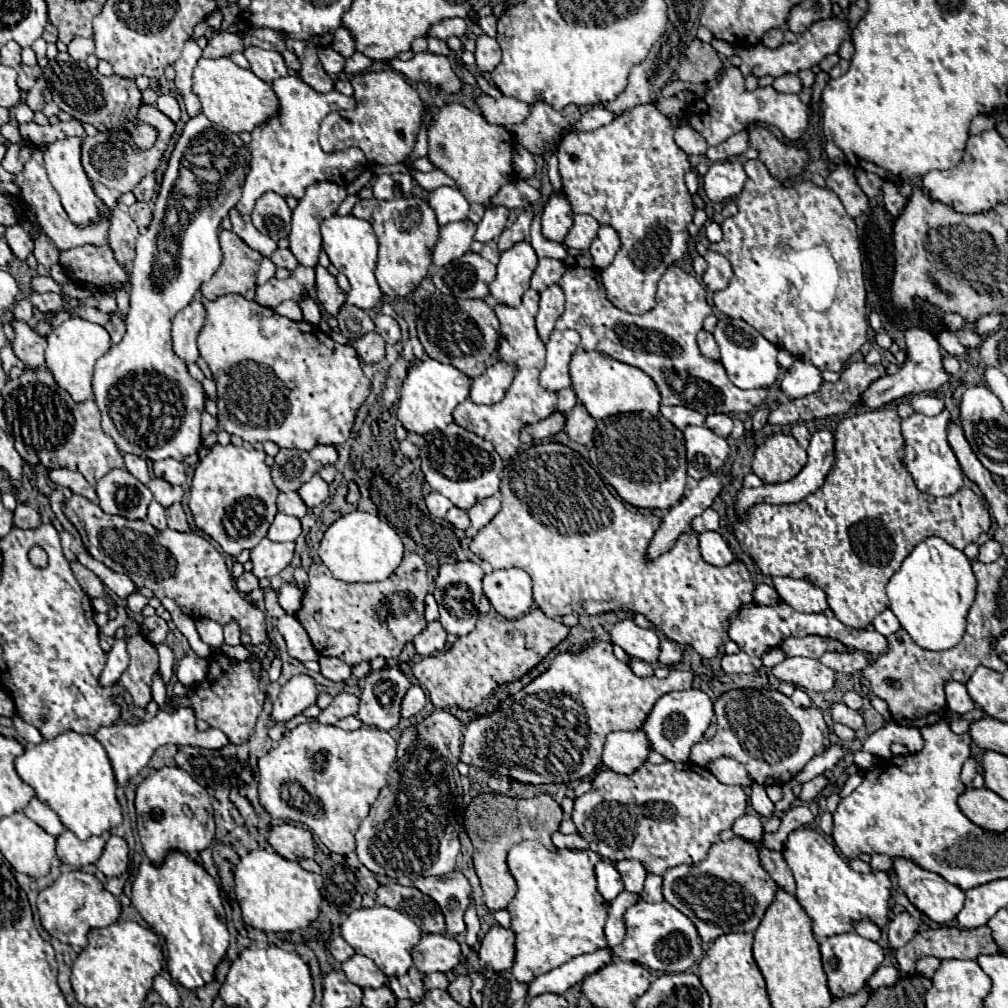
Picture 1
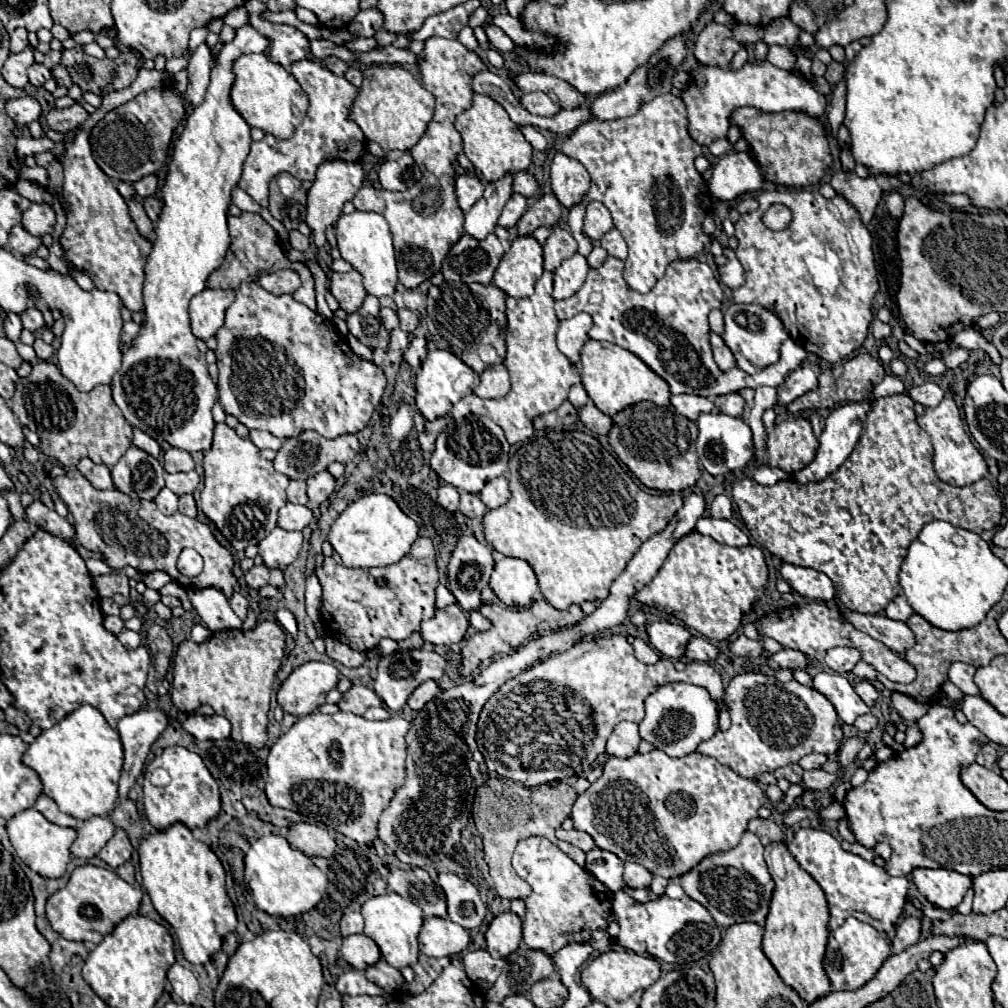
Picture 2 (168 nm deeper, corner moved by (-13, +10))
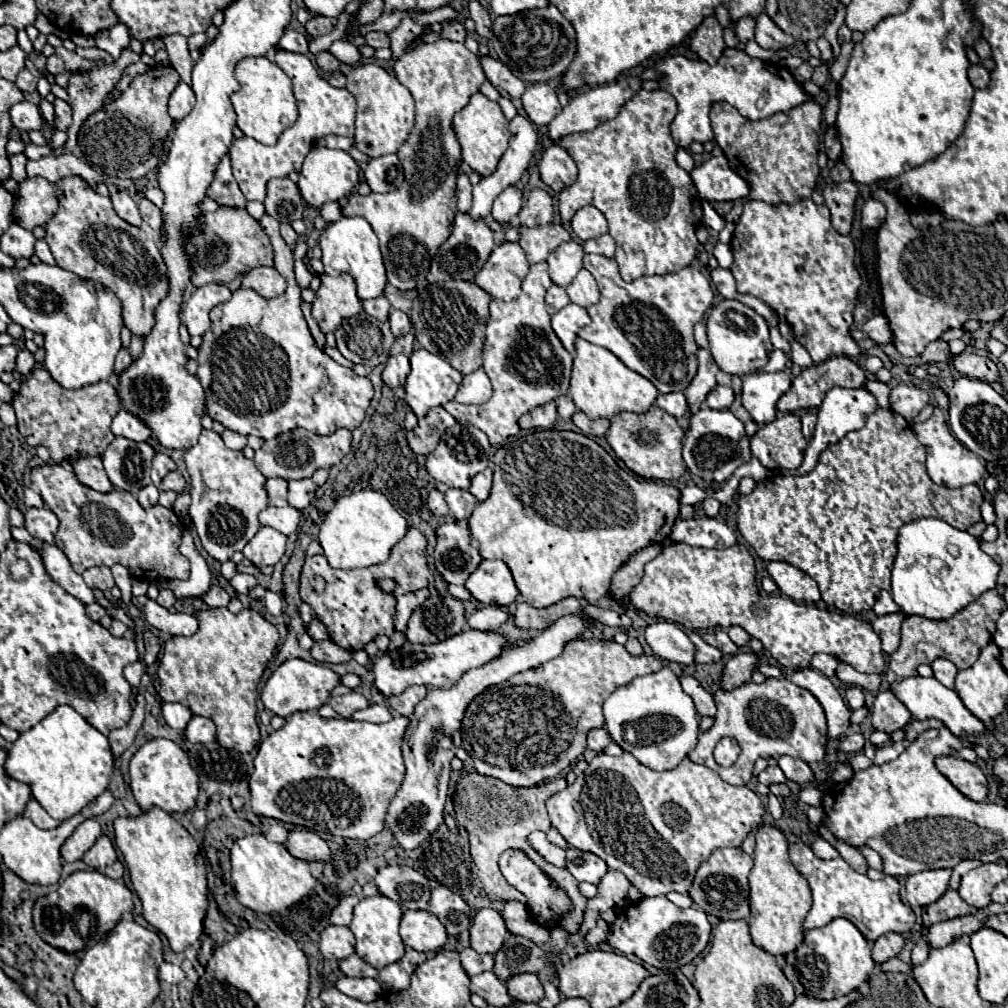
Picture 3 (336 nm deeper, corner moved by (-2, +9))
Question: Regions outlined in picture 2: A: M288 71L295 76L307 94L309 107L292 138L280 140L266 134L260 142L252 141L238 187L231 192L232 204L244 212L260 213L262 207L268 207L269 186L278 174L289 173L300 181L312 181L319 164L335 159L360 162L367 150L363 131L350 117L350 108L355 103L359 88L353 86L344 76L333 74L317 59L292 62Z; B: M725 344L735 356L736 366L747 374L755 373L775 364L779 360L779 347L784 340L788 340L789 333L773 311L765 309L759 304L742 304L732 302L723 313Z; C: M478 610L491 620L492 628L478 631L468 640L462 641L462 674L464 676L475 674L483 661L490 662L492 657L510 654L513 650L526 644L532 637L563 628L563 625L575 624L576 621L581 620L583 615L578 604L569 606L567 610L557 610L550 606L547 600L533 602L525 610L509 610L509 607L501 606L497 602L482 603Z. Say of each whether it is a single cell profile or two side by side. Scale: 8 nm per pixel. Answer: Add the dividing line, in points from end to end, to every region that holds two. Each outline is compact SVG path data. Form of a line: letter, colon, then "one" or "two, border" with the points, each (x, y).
A: two, border (238, 187), (241, 187), (262, 206)
B: one
C: one

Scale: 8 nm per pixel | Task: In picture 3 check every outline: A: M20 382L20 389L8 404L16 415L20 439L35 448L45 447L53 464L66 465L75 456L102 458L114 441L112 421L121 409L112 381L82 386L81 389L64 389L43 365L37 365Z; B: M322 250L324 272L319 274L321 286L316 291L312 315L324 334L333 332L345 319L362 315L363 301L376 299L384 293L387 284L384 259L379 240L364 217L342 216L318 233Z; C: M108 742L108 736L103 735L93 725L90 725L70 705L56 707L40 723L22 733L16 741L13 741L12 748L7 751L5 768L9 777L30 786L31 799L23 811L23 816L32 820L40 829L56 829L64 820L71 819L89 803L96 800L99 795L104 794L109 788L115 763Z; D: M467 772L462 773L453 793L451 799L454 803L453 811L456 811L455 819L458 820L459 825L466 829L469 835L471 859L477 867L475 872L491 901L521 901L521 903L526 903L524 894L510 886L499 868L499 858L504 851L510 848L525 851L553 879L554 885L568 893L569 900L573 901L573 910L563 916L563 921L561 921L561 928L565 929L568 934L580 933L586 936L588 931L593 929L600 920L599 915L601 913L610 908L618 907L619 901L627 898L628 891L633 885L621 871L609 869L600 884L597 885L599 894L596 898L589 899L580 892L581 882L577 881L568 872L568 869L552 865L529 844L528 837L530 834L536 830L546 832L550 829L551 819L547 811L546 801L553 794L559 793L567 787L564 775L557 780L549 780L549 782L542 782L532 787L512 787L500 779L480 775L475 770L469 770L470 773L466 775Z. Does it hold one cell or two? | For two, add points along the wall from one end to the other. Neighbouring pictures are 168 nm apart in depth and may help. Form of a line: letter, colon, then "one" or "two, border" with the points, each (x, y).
A: one
B: two, border (324, 272), (331, 275), (347, 272), (352, 277), (355, 283), (356, 295), (362, 302)
C: two, border (31, 798), (51, 816), (62, 821)
D: two, border (589, 899), (584, 910), (583, 920), (580, 923), (579, 932)

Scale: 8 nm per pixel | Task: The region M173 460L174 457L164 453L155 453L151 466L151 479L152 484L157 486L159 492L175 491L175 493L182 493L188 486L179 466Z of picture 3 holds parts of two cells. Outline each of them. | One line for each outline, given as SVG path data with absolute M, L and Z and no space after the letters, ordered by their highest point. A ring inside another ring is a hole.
M155 453L151 466L151 479L153 485L160 485L160 482L166 474L176 471L179 466L174 463L174 457L170 457L164 453Z
M177 469L176 471L171 471L166 474L164 479L160 482L160 485L157 485L157 488L159 492L175 491L175 493L182 493L187 486L188 483L182 476L180 469Z

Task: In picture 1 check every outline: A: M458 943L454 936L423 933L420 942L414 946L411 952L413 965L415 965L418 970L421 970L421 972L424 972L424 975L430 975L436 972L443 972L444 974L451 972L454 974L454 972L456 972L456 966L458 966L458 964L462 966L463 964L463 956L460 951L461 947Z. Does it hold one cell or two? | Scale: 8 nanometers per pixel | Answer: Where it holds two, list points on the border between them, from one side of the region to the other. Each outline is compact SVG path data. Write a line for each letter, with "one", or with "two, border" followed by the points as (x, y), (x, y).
A: one

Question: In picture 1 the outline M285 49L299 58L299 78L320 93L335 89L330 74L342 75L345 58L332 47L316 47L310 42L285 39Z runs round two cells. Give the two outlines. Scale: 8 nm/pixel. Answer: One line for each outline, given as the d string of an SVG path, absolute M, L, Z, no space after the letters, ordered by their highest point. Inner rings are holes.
M285 39L285 49L296 54L299 58L300 70L298 74L303 82L320 93L328 93L335 89L335 83L324 71L318 58L316 46L311 45L310 42Z
M317 47L318 58L327 74L342 75L345 58L332 47Z

